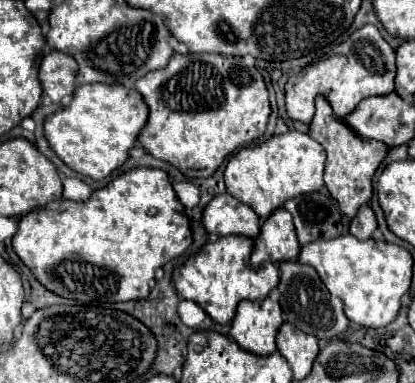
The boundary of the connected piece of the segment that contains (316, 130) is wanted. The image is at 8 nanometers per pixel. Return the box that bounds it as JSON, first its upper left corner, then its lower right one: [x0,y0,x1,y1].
[308,97,390,219]

